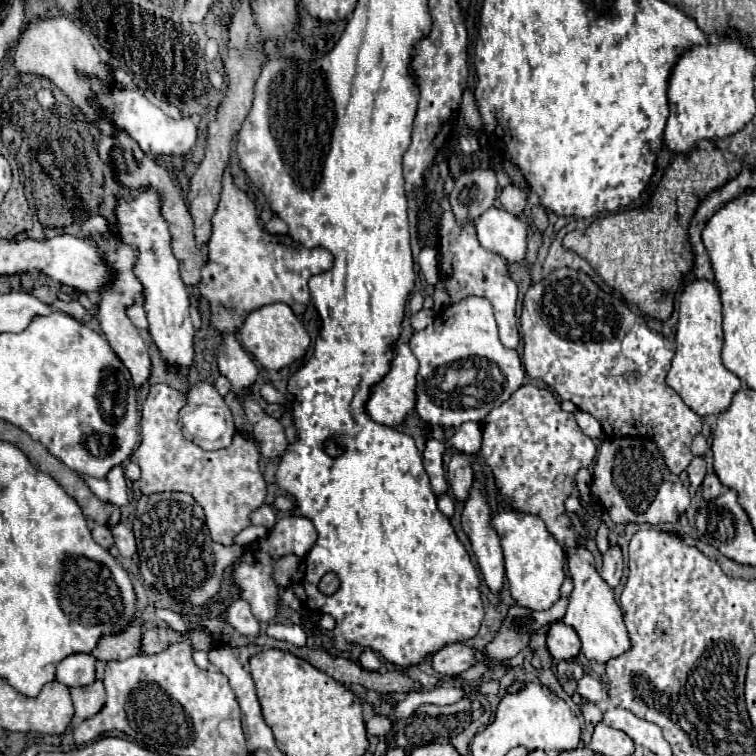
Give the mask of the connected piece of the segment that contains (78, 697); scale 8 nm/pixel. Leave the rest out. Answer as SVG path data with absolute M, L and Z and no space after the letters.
M97 680L93 686L73 688L71 690L71 700L73 700L75 716L79 716L81 720L93 718L105 706L105 688L103 688L103 682Z

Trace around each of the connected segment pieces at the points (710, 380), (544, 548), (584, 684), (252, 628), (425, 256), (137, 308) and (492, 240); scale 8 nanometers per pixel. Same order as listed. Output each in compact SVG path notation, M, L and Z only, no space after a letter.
M695 280L685 286L679 300L679 324L675 336L675 356L673 366L667 374L667 384L681 396L681 400L695 410L695 414L717 416L727 406L731 406L731 398L743 388L741 380L729 372L721 362L721 298L715 284L707 280Z
M501 512L493 516L493 528L501 532L501 548L505 554L505 576L513 600L529 610L549 610L561 598L561 584L565 580L565 550L547 530L539 516L523 512Z
M585 674L585 676L577 682L577 692L579 692L585 700L595 702L595 704L599 704L599 702L603 702L603 700L607 698L607 688L605 688L599 680L595 680L593 676L589 676L589 674Z
M235 600L229 610L227 610L227 620L229 624L243 636L247 636L249 640L255 640L259 636L261 624L253 618L249 604L245 600Z
M423 248L419 258L417 258L419 266L421 266L421 274L425 276L429 286L435 286L439 282L439 264L437 264L437 250L435 248Z
M131 304L131 306L127 306L127 316L131 318L131 322L133 322L137 328L147 328L145 310L143 310L141 304Z
M489 208L475 220L475 228L477 228L477 238L485 250L503 256L507 262L521 262L525 258L527 224L523 220L519 220L517 216L509 214L503 208Z

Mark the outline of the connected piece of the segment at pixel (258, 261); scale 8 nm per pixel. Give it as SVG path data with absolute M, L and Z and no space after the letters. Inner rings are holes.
M231 174L223 176L223 190L219 206L213 214L213 234L209 238L209 260L201 272L199 292L211 304L211 320L223 330L223 342L219 346L219 372L231 382L231 392L243 400L251 386L257 380L257 366L243 350L243 346L235 340L233 332L243 324L243 318L265 306L283 302L293 308L297 316L301 316L309 306L309 278L315 274L323 274L333 266L333 256L329 250L315 248L307 250L301 244L293 242L289 236L271 236L257 224L255 206L249 204L245 192L235 188ZM239 202L239 204L233 204ZM293 284L295 284L295 300L293 300Z

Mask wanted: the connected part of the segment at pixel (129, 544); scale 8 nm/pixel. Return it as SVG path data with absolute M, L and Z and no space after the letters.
M117 524L115 528L111 528L113 538L115 538L115 546L119 550L121 556L125 558L133 558L137 554L137 544L133 538L133 530L127 528L125 524Z

